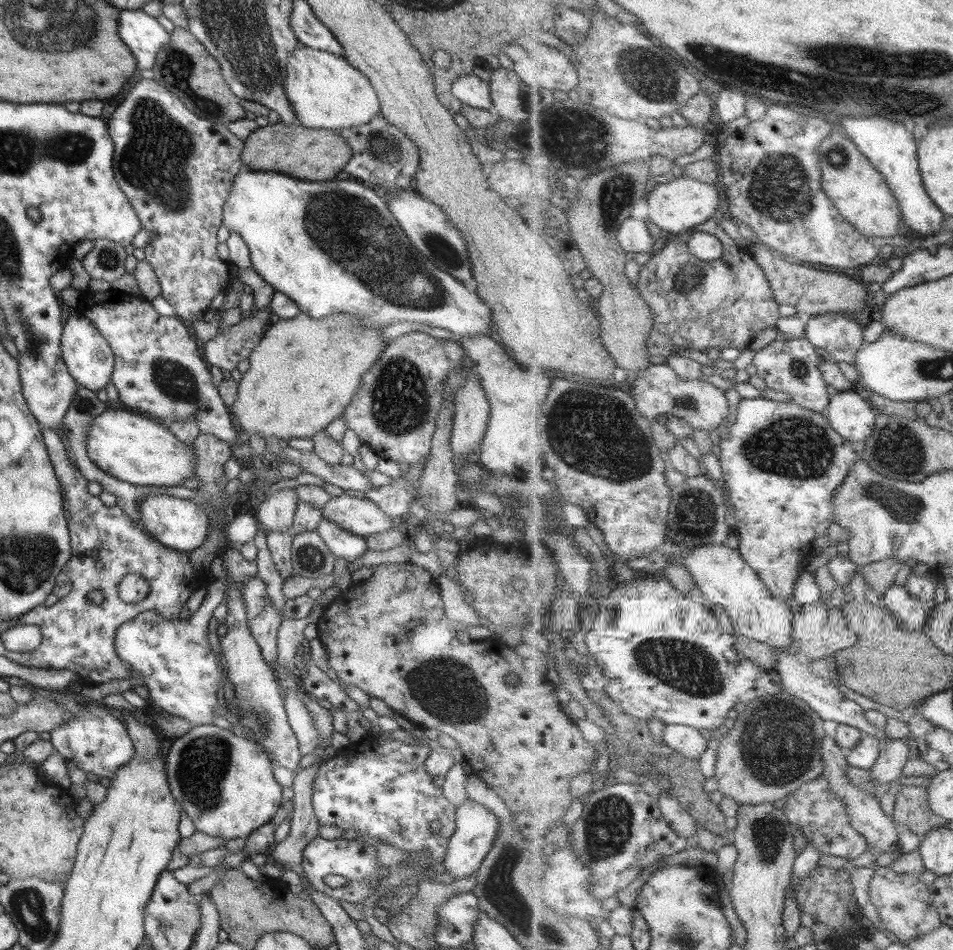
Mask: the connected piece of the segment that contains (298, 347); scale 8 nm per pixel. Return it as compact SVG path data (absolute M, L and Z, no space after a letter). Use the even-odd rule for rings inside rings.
M299 313L289 320L275 319L264 331L261 340L248 356L249 367L237 382L237 394L231 405L231 416L241 431L288 441L290 438L310 438L333 420L341 417L357 391L363 373L380 355L389 340L381 339L380 329L361 327L353 315L333 314L320 320Z

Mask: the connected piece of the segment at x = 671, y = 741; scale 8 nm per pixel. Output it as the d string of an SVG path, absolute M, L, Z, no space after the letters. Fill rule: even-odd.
M673 725L666 726L665 732L665 743L667 745L682 753L686 758L691 760L700 761L703 754L707 752L707 741L701 732L695 728L689 726Z

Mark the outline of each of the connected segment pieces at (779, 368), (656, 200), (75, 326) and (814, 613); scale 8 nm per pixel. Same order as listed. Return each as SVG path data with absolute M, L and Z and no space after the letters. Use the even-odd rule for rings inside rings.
M789 338L775 341L755 352L753 363L758 368L757 375L773 391L787 393L790 402L826 414L831 397L827 392L828 384L821 376L821 358L817 347L807 338L791 340Z
M683 174L678 178L671 178L667 183L661 183L650 192L647 218L658 228L668 234L679 234L693 230L697 225L711 219L721 204L721 196L716 183L701 182Z
M77 309L71 316L65 315L62 325L61 360L66 366L67 373L78 387L96 393L110 381L114 363L111 349L93 324L85 316L81 316Z
M825 600L797 607L792 625L794 628L792 638L794 638L795 646L793 649L806 662L824 659L835 654L838 650L851 648L860 639L860 635L851 628L851 624L846 620L841 607L833 607Z

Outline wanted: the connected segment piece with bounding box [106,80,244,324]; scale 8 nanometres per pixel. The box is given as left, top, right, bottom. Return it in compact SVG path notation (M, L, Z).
M139 80L133 88L129 88L129 92L121 98L121 102L115 106L113 114L109 116L106 122L108 135L114 146L112 154L112 171L115 182L119 190L123 192L125 198L128 198L131 208L139 219L141 229L152 232L149 242L145 243L143 252L145 253L145 262L151 267L151 271L155 274L160 287L160 296L165 299L167 304L173 308L174 317L181 322L189 324L196 319L197 314L203 313L210 309L211 300L219 293L225 293L230 286L229 265L226 261L221 261L217 254L217 237L215 233L217 228L222 224L222 208L225 199L229 196L232 189L232 182L235 175L240 171L242 164L240 161L240 152L244 141L235 138L225 124L209 122L209 119L199 118L193 111L187 110L181 101L168 90L165 90L160 84L153 80Z

